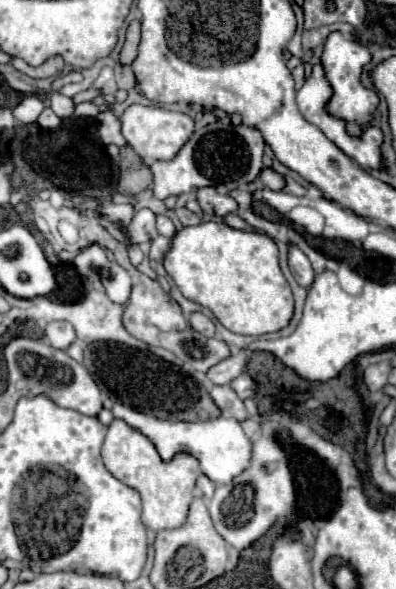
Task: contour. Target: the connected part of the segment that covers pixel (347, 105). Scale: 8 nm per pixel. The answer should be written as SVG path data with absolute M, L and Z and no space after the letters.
M332 31L326 39L326 43L324 43L324 49L322 49L322 55L318 57L318 61L324 67L326 79L332 87L332 97L326 103L326 111L346 123L348 135L360 137L362 131L370 125L370 121L374 117L374 111L380 103L378 93L374 89L366 89L360 81L364 65L372 61L372 53L364 45L344 39L340 31Z

